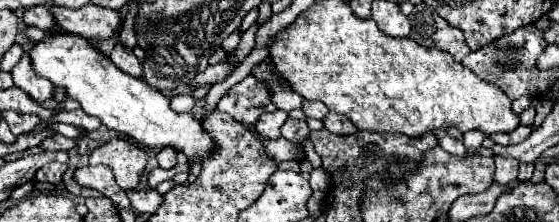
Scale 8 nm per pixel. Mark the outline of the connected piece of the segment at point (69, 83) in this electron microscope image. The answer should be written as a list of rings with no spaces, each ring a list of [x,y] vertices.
[[[67,31],[47,35],[43,43],[33,45],[29,57],[35,75],[49,79],[55,87],[63,87],[67,91],[67,97],[79,101],[81,109],[87,115],[101,119],[103,125],[107,125],[109,129],[125,133],[145,147],[169,145],[177,151],[183,151],[189,163],[201,163],[215,147],[213,139],[203,131],[201,121],[197,121],[189,113],[171,111],[169,97],[147,87],[143,79],[119,71],[109,57],[97,51],[91,41],[83,39],[81,35]]]

